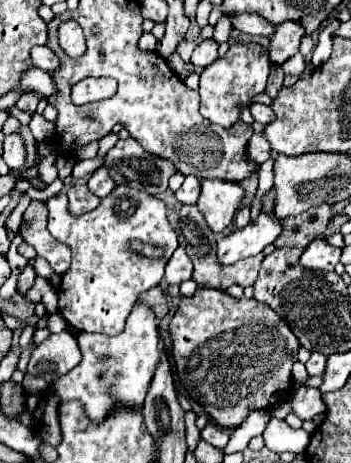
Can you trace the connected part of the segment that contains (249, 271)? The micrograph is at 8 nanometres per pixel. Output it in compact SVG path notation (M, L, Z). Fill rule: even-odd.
M185 205L179 211L179 221L177 221L177 237L179 237L179 245L185 249L185 253L189 255L189 259L193 261L193 281L201 287L211 287L211 289L219 289L225 291L231 285L241 285L241 287L249 287L255 283L257 273L259 273L259 265L263 261L263 253L249 257L249 259L241 259L235 265L223 265L217 261L217 245L215 245L215 235L211 233L211 229L205 225L205 219L201 217L201 213L197 211L195 205Z

